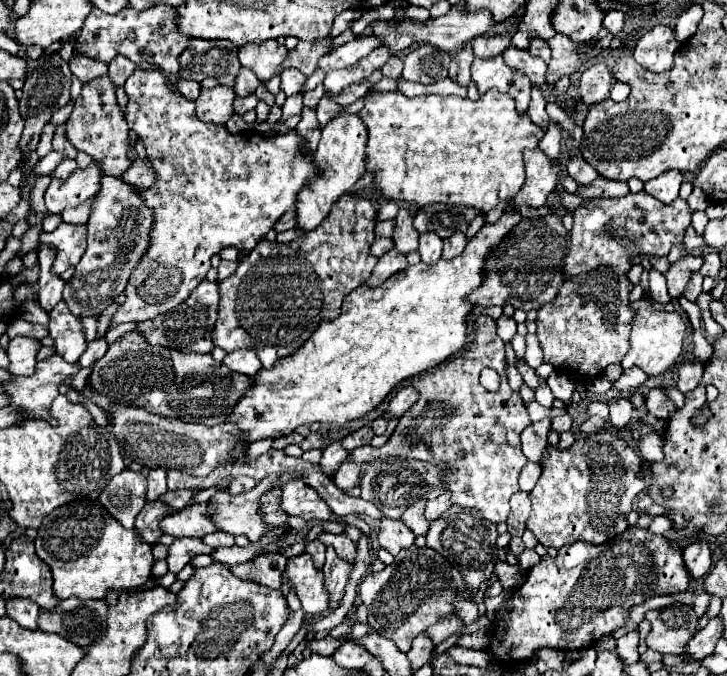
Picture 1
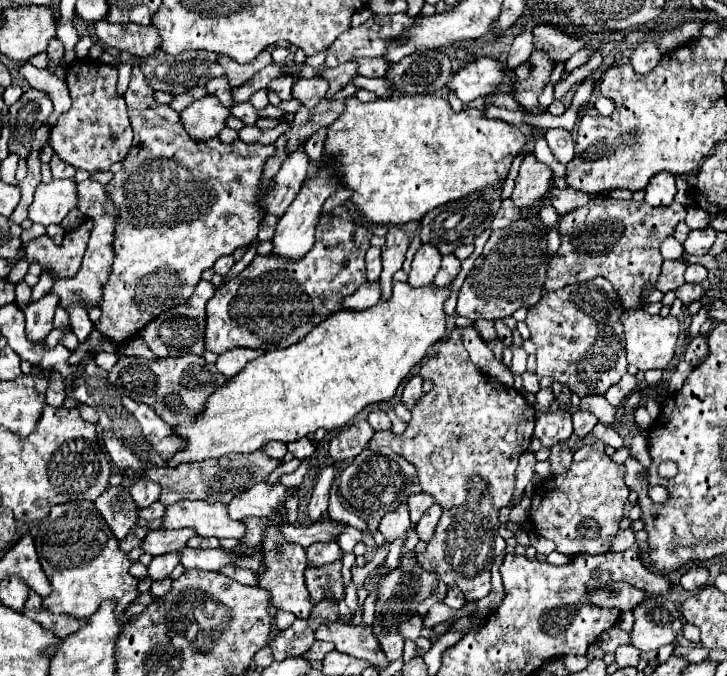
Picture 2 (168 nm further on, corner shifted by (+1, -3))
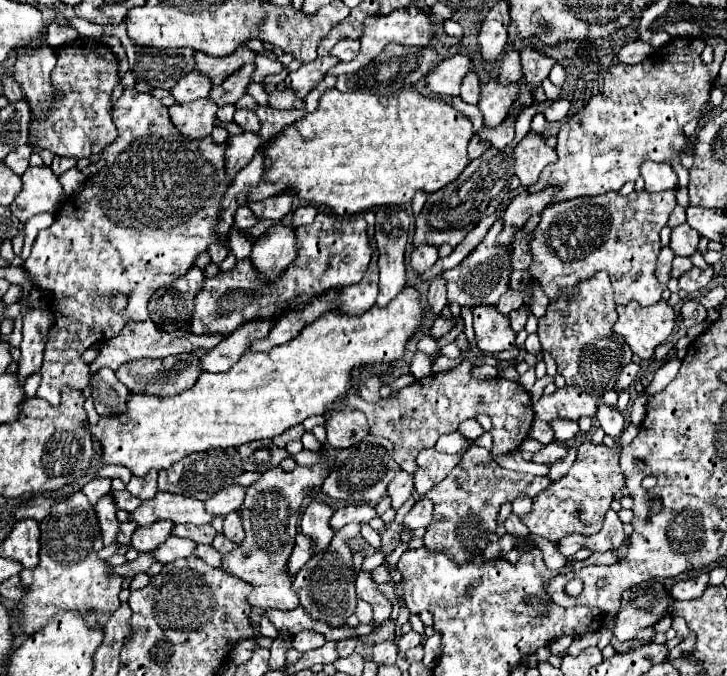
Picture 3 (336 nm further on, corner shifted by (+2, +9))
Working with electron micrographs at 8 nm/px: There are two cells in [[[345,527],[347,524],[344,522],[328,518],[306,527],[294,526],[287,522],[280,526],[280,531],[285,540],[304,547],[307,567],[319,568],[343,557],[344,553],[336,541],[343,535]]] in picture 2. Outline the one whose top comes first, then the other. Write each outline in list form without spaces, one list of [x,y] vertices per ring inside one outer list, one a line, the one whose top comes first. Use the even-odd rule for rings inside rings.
[[[328,518],[323,522],[311,523],[306,527],[294,526],[287,522],[287,524],[280,526],[280,531],[282,531],[285,540],[300,544],[306,549],[315,543],[336,542],[343,535],[345,527],[347,527],[347,524],[344,522]]]
[[[337,542],[315,543],[305,549],[305,563],[307,567],[319,568],[325,564],[331,564],[343,557],[342,549]]]

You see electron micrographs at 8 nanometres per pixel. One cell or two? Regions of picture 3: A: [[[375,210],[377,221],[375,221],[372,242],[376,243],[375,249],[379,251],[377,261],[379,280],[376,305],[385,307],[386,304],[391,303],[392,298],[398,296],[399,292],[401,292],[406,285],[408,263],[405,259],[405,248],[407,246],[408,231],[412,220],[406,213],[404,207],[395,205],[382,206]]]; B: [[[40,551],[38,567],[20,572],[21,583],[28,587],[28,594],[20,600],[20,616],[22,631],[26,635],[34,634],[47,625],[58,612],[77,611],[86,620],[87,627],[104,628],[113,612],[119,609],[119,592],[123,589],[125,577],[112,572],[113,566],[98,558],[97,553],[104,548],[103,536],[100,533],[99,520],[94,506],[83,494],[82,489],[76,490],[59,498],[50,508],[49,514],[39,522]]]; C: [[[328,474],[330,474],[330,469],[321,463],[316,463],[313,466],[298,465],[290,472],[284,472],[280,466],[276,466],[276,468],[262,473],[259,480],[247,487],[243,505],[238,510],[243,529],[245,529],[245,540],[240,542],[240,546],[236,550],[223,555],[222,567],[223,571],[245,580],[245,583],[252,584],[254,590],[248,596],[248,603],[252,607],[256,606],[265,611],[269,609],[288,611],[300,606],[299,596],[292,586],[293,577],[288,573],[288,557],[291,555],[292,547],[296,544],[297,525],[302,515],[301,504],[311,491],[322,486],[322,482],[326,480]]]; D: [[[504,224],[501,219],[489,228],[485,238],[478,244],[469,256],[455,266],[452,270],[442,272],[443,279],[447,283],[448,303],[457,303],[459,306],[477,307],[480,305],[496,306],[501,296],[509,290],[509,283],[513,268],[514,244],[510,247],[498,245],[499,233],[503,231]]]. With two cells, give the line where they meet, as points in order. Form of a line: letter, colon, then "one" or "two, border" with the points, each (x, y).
A: one
B: one
C: one
D: one

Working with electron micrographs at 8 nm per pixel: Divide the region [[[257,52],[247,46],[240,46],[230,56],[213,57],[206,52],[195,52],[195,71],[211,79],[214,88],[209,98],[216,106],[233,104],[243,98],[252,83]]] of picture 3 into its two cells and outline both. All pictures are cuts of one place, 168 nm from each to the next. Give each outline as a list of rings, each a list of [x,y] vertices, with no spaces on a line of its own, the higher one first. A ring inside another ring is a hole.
[[[240,46],[230,56],[213,57],[206,52],[195,52],[195,71],[211,79],[213,85],[219,85],[231,73],[239,71],[244,64],[254,64],[257,52],[247,46]]]
[[[244,64],[239,71],[231,73],[231,76],[223,80],[221,84],[214,85],[208,97],[219,107],[228,104],[235,105],[237,100],[247,93],[247,87],[252,83],[251,76],[254,70],[254,64]]]

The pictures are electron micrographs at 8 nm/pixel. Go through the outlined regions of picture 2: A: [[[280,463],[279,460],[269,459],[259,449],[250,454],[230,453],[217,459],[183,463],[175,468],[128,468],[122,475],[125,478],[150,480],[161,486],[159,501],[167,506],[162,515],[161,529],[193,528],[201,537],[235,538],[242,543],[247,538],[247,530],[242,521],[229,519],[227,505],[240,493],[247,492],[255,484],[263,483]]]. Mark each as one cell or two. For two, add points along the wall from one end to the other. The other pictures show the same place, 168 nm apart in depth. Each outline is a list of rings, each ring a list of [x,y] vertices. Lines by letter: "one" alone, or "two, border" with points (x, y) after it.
A: two, border (226, 505), (221, 502), (207, 503), (203, 499), (180, 499), (167, 506)

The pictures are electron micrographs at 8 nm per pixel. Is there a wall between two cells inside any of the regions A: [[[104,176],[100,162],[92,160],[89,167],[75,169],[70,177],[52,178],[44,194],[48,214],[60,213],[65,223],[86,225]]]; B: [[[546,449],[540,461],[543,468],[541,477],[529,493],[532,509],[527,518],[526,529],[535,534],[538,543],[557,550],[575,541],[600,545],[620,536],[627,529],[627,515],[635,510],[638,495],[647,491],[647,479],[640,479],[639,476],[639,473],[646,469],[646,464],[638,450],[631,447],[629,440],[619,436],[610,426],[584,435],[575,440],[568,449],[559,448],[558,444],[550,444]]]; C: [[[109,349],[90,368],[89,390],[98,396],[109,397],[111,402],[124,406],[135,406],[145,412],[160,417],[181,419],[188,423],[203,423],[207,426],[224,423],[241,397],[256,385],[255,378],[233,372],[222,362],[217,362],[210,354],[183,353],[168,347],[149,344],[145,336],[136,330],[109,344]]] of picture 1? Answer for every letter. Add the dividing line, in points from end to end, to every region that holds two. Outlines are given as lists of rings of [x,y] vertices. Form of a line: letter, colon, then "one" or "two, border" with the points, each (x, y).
A: two, border (93, 198), (89, 198), (79, 205), (67, 207), (60, 214)
B: one
C: one

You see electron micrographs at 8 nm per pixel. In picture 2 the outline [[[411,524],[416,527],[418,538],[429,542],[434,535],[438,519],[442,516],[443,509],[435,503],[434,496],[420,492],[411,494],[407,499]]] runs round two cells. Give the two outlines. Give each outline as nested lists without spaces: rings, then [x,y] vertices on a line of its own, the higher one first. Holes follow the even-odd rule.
[[[420,492],[419,494],[411,494],[407,499],[409,506],[409,515],[411,524],[415,525],[420,521],[425,510],[428,510],[432,504],[435,504],[434,496]]]
[[[437,503],[432,504],[428,510],[425,510],[423,516],[420,517],[420,521],[415,524],[416,534],[418,538],[424,542],[429,542],[434,535],[438,519],[442,516],[443,509]]]

